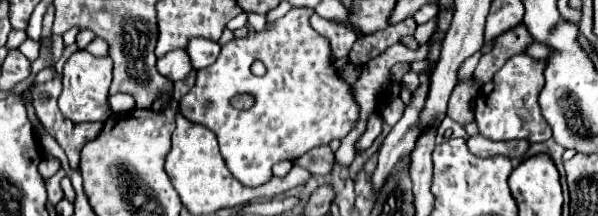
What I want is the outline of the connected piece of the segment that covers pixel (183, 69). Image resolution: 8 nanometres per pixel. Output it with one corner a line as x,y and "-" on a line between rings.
176,49
176,51
170,51
166,53
164,57
158,59
158,71
168,77
170,81
180,81
180,79
186,79
190,73
192,73
192,61
188,57
186,51
182,49

